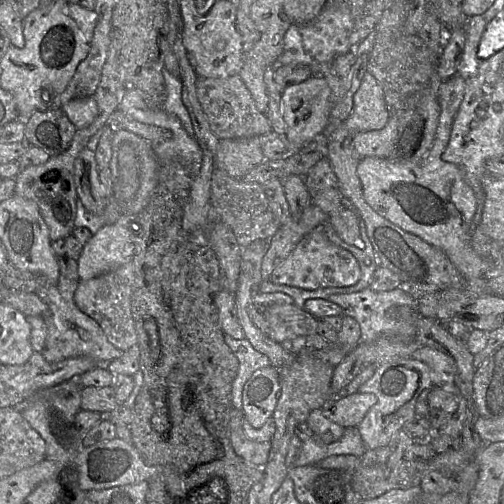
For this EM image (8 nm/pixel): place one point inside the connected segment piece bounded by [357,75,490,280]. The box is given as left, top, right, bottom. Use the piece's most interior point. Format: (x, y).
(430, 199)

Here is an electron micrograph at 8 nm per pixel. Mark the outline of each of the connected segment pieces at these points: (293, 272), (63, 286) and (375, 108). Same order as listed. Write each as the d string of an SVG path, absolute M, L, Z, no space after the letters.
M325 225L310 232L291 253L280 270L277 284L304 290L353 286L361 278L356 257L348 250L333 244L326 236Z
M65 276L59 280L55 287L48 287L43 291L42 296L48 304L48 312L47 316L42 317L44 317L48 322L49 336L46 348L42 351L42 354L45 360L50 363L60 362L69 358L87 356L98 362L99 366L106 366L109 362L123 356L125 354L125 350L120 348L113 341L110 334L104 327L79 309L75 302L75 293L79 286L80 283L72 281L70 278Z
M367 72L354 96L354 106L345 127L353 135L382 130L389 116L383 89L376 78Z

